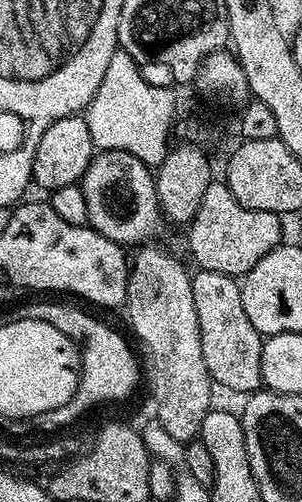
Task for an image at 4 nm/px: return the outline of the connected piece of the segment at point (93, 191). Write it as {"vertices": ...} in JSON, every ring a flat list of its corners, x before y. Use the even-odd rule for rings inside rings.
{"vertices":[[120,149,96,152,81,184,85,191,85,203,89,203,87,225,105,235,105,239,124,247,139,247,155,239,159,228,165,225,154,172,131,153]]}

